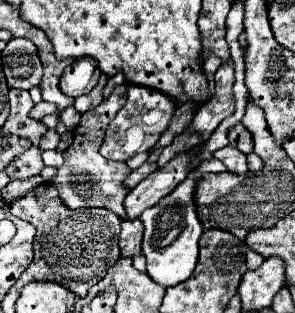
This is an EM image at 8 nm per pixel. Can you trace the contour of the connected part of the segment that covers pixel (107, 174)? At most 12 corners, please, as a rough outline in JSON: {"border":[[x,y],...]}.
{"border":[[127,85],[81,115],[51,185],[67,209],[125,219],[127,163],[99,153]]}

